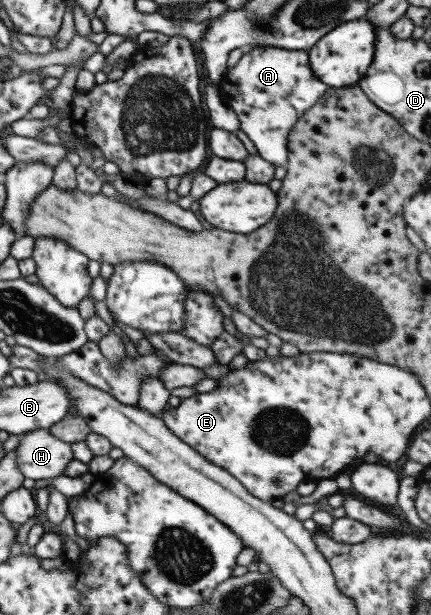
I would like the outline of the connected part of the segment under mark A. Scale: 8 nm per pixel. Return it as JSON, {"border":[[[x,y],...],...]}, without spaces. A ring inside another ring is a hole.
{"border":[[[265,45],[244,50],[238,63],[227,71],[217,87],[237,115],[240,129],[257,147],[259,155],[279,167],[289,163],[289,130],[328,88],[323,81],[314,77],[308,50]]]}

